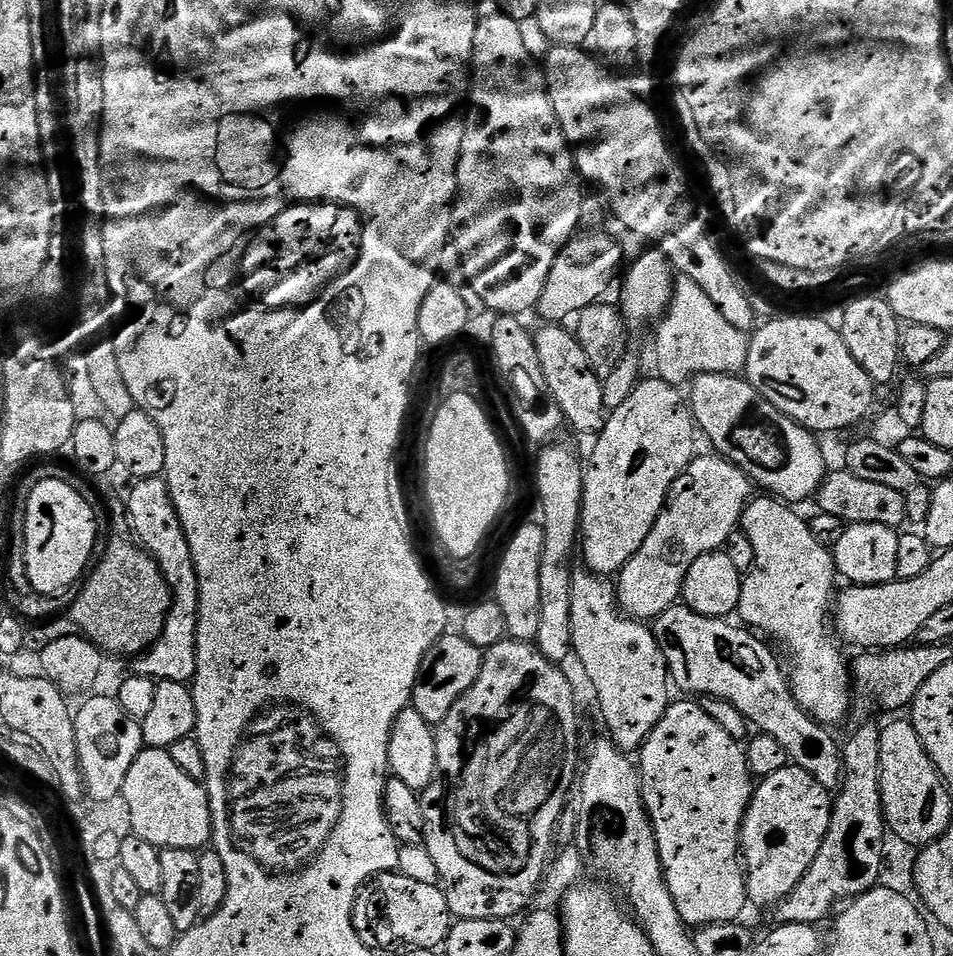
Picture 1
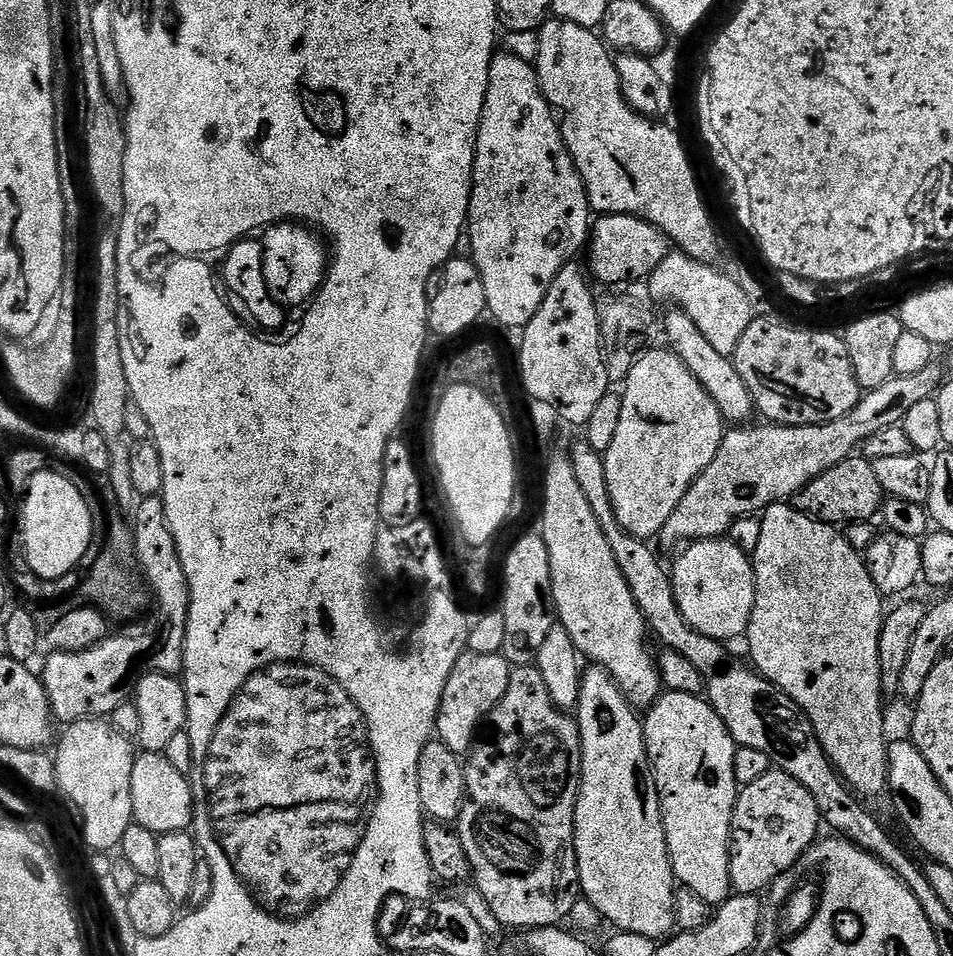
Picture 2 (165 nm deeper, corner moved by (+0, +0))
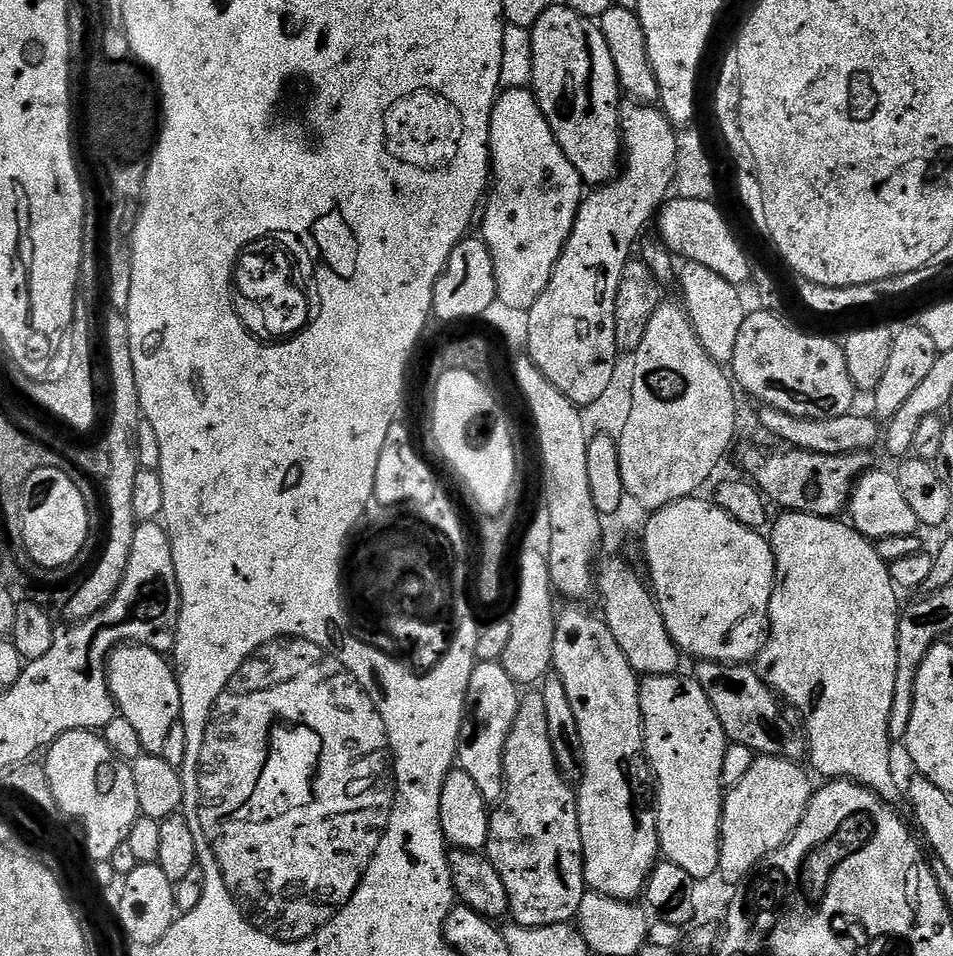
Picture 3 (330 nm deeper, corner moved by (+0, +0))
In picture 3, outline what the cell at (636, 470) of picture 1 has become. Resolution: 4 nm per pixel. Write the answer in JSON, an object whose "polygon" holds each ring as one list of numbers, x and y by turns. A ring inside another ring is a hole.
{"polygon":[[661,303,660,309,654,314,654,318,650,318,650,326,646,326,646,338,642,338,642,346,638,346,638,350,635,352,637,356,637,370,635,371,633,409,625,429,618,435,620,461,622,462,622,482,624,483,625,493,637,499,649,513,665,508,667,504,695,497,699,493,696,491,715,474,716,467,723,462,724,455,731,450,732,439,736,436,737,389,734,387,729,373,721,365,713,362,710,354,706,354,706,350,694,330,694,326,690,322,687,311,679,303,676,304]]}

